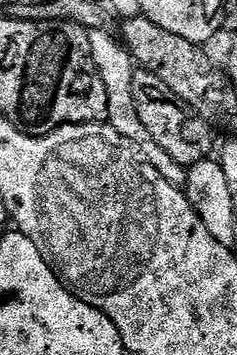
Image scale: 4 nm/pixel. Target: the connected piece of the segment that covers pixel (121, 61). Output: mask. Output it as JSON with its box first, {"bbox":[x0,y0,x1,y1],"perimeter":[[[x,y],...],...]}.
{"bbox":[89,28,187,188],"perimeter":[[[104,28],[92,30],[89,33],[89,52],[93,52],[93,64],[101,76],[101,84],[105,84],[107,122],[114,130],[121,132],[121,136],[125,136],[125,140],[134,144],[135,149],[143,155],[143,159],[149,164],[153,164],[153,168],[157,168],[157,172],[161,172],[161,176],[165,176],[165,180],[169,180],[169,184],[180,188],[186,187],[187,171],[185,167],[177,164],[177,160],[173,160],[173,156],[169,156],[161,149],[161,144],[157,144],[157,140],[153,140],[153,136],[145,129],[145,124],[141,124],[141,116],[137,116],[137,104],[133,104],[133,76],[137,69],[135,59],[132,58],[122,41],[116,35],[114,38],[109,31],[110,29]]]}

